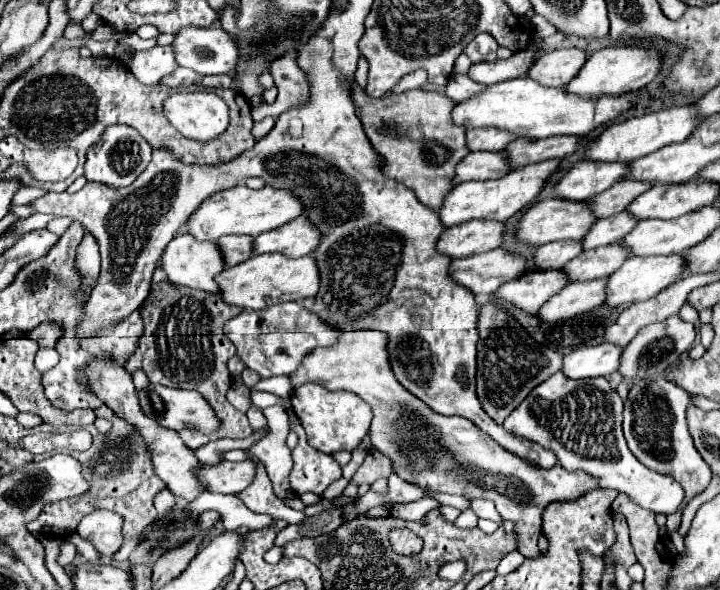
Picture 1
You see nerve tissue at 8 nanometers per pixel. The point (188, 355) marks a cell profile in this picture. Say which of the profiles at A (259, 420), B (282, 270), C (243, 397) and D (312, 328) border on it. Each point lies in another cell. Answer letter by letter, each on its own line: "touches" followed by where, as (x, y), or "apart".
A: touches (249, 422)
B: touches (227, 302)
C: touches (232, 404)
D: touches (227, 336)

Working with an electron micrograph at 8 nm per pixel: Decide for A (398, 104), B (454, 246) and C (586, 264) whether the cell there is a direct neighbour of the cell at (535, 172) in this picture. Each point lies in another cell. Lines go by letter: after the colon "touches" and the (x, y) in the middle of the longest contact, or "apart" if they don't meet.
A: touches (444, 196)
B: touches (472, 220)
C: apart

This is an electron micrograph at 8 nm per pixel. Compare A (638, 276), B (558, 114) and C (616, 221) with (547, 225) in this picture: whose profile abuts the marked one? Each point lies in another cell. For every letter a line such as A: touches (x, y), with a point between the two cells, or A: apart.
A: apart
B: apart
C: touches (588, 230)

